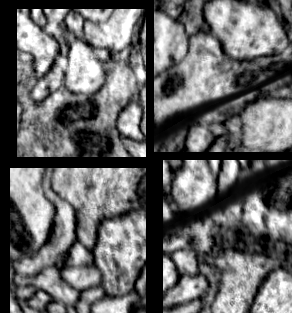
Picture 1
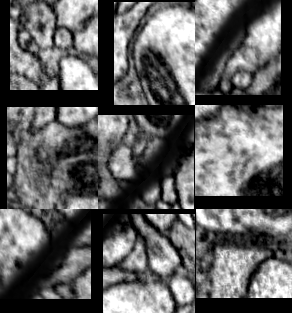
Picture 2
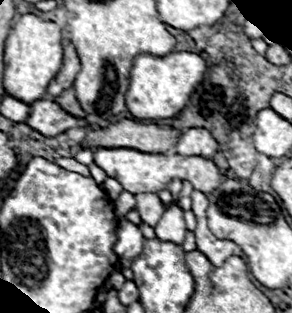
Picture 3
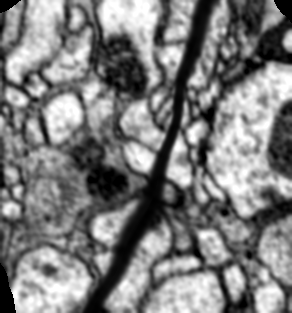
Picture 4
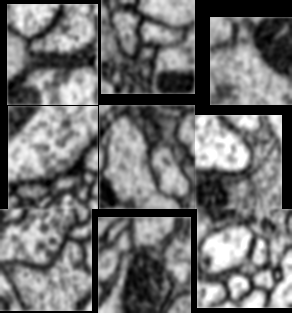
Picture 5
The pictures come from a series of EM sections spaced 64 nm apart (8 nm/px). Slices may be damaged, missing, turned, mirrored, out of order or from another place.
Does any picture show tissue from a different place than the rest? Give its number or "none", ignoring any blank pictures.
none

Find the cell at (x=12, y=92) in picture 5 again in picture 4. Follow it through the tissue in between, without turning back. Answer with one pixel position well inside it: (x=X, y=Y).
(x=262, y=129)

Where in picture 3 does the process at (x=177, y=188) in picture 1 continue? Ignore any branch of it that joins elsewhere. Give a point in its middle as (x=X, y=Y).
(x=138, y=173)

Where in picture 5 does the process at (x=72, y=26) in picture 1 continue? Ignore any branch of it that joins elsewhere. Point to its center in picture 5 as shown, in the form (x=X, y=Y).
(x=238, y=284)

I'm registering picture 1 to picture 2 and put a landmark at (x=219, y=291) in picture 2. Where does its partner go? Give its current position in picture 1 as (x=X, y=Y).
(x=224, y=297)

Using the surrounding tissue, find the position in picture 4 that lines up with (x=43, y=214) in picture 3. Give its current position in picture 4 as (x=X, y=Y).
(x=263, y=165)

